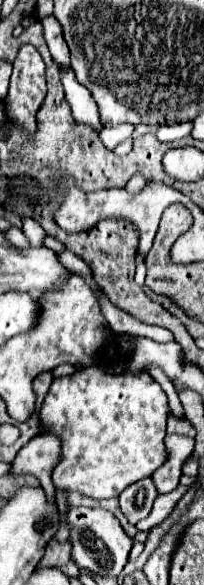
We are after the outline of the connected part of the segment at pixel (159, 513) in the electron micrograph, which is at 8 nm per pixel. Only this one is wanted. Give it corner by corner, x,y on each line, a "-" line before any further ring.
177,486
173,492
157,496
155,502
153,502
153,508
151,508
151,512
149,512
149,516
143,518
143,520
139,520
137,528
139,528
139,530
149,530
149,528
153,528
155,524
159,524
159,522
171,512
171,508
175,506
175,502
185,494
185,490
187,490
185,486

